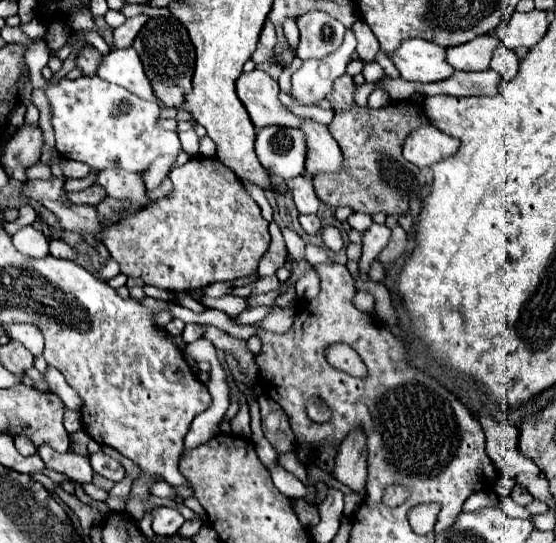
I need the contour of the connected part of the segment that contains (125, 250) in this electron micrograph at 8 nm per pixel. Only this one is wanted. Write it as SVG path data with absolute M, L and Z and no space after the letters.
M192 157L186 165L174 167L170 171L170 179L174 181L174 191L170 195L160 197L148 203L146 207L142 207L140 211L136 211L134 215L110 225L104 225L98 219L98 209L94 205L74 205L68 201L68 193L64 191L66 177L28 181L24 185L24 195L36 199L46 209L50 209L58 217L62 229L78 235L100 233L102 243L108 247L110 255L118 261L120 273L128 277L140 277L148 285L164 287L168 291L190 291L190 289L204 289L216 281L234 281L238 277L252 275L258 269L258 263L270 245L270 233L268 233L268 221L262 217L260 207L246 193L238 177L214 157L206 157L206 159Z

